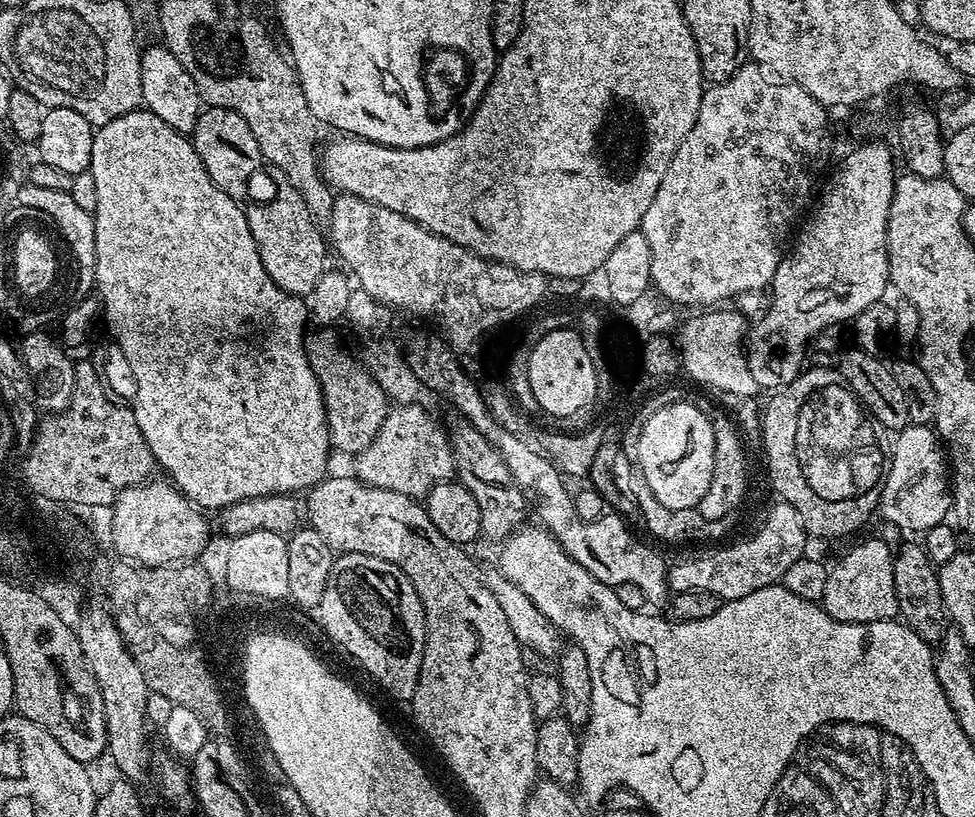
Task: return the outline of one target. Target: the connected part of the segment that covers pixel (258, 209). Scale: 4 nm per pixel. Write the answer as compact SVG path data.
M284 190L265 204L249 207L247 213L250 234L258 246L266 274L270 274L272 281L284 292L307 298L314 290L318 278L326 271L326 236L321 225L316 224L307 210L302 196L294 191Z

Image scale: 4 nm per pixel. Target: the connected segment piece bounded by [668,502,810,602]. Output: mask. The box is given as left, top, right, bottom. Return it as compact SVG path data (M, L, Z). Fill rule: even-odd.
M776 502L768 512L768 521L753 536L748 536L729 548L696 556L681 564L673 563L668 570L668 586L673 593L706 590L722 602L746 598L746 594L762 592L779 585L786 570L790 570L794 562L805 559L804 547L808 543L810 537L804 528L802 514L798 514L794 506Z

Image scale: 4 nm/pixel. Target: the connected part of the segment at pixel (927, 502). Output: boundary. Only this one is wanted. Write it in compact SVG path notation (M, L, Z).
M910 424L899 431L895 438L894 454L892 456L891 453L880 493L878 514L898 528L923 534L945 523L953 509L947 455L939 435L929 425Z

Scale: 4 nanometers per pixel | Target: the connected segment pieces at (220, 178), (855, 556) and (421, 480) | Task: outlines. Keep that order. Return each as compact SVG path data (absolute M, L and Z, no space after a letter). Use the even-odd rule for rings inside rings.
M205 107L201 111L198 122L190 134L190 139L206 174L210 174L210 182L237 202L244 202L248 196L248 187L262 165L257 139L246 124L246 119L234 110Z
M864 540L850 549L835 565L831 565L826 578L826 594L822 607L838 622L865 624L895 620L900 615L898 598L894 594L893 545L884 540Z
M419 403L393 407L382 422L374 442L355 457L355 479L382 490L395 490L413 498L427 497L436 484L451 481L456 476L452 441L443 428Z

